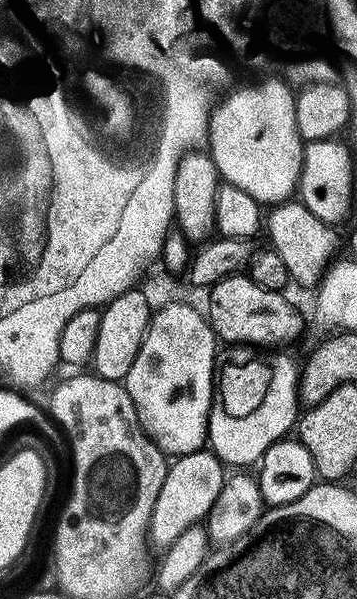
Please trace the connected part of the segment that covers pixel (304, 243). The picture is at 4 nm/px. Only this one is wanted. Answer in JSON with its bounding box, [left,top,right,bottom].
[265,199,337,288]

